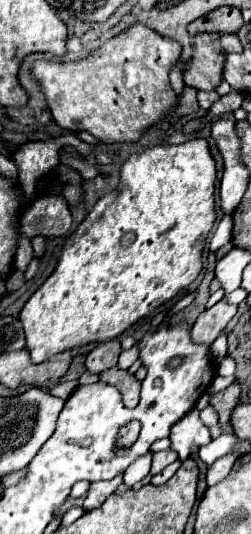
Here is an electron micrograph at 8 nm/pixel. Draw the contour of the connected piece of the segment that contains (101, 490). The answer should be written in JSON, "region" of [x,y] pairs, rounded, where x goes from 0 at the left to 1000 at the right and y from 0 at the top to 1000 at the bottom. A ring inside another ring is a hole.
{"region":[[[466,888],[458,899],[363,906],[363,914],[355,914],[355,955],[402,948],[402,940],[410,940],[434,925],[458,925],[482,906],[490,906],[490,888]]]}

